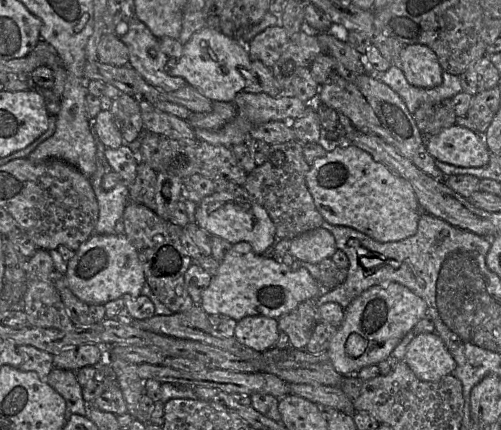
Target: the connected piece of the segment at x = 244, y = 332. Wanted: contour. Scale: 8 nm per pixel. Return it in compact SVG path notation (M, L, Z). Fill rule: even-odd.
M264 316L245 317L237 321L234 337L249 348L265 352L276 347L279 338L278 321Z

